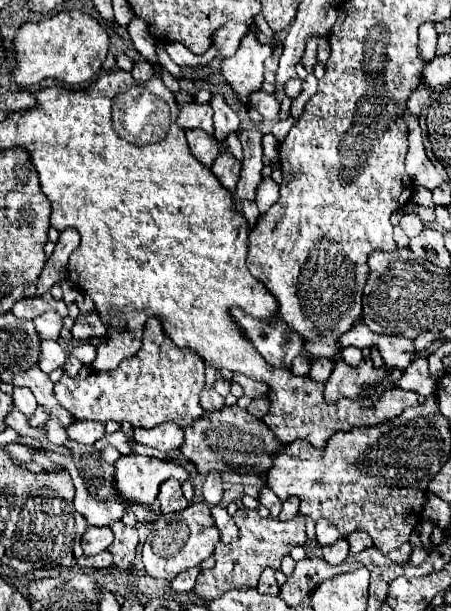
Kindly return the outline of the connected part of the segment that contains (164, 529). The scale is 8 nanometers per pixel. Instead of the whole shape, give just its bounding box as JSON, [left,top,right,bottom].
[142,502,218,580]

